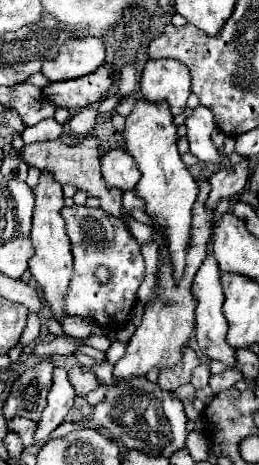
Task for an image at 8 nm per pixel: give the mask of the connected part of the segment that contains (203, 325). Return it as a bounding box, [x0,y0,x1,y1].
[193,242,235,366]

